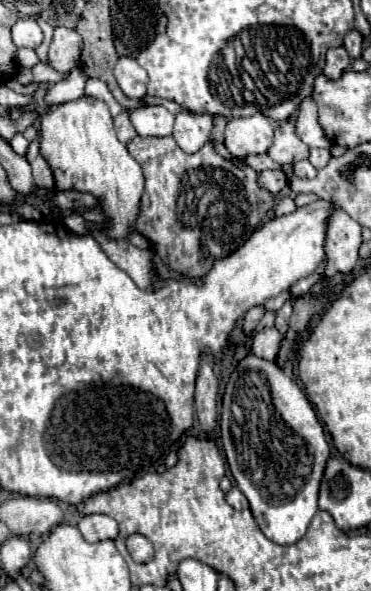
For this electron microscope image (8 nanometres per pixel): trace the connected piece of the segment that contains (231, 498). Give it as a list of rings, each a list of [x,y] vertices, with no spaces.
[[[233,487],[229,493],[225,493],[225,499],[227,499],[227,503],[229,503],[233,509],[247,509],[247,507],[249,507],[245,495],[243,495],[237,487]]]

